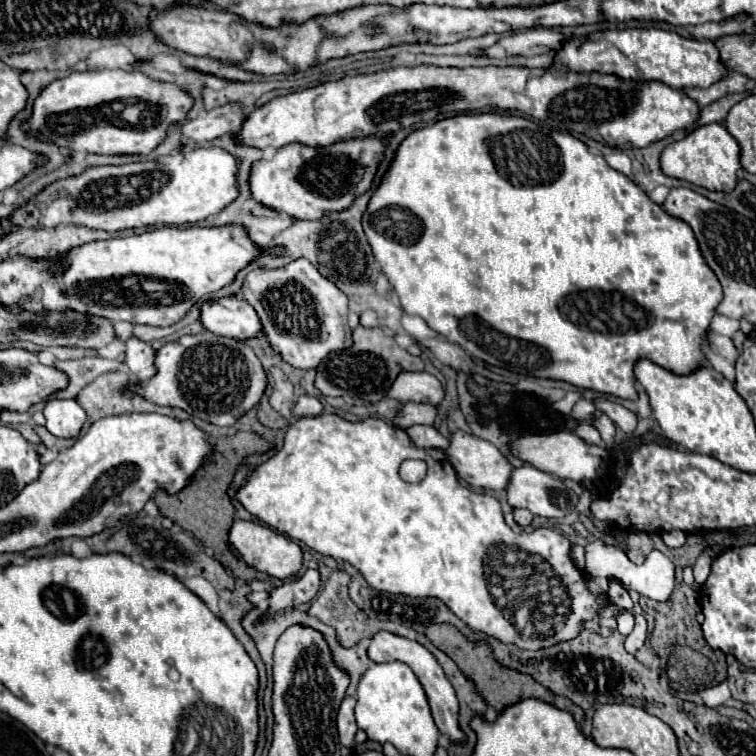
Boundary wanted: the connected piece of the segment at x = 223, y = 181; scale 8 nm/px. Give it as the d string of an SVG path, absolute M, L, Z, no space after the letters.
M199 147L185 155L167 155L119 167L89 167L79 177L55 181L13 217L13 227L55 227L61 223L121 231L147 225L197 223L223 211L239 195L239 159L221 147Z

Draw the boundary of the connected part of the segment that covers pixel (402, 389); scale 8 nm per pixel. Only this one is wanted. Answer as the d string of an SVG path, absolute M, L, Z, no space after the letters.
M399 373L393 387L389 389L389 397L399 399L403 403L417 401L417 403L431 403L437 405L445 397L445 389L441 381L431 373Z

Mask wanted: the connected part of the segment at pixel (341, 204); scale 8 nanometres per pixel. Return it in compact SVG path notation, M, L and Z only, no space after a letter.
M365 137L337 141L327 147L291 143L281 147L269 161L261 159L251 169L251 191L259 203L287 213L295 219L319 219L329 211L349 209L357 197L365 195L385 157L385 137Z

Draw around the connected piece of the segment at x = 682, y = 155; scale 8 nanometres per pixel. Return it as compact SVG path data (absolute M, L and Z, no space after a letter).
M713 123L697 127L681 141L675 141L669 147L665 147L665 151L661 153L661 169L669 177L689 181L693 185L711 191L731 193L731 189L735 189L735 185L739 183L739 169L741 169L739 157L741 157L741 147L737 139L727 131L725 125Z

